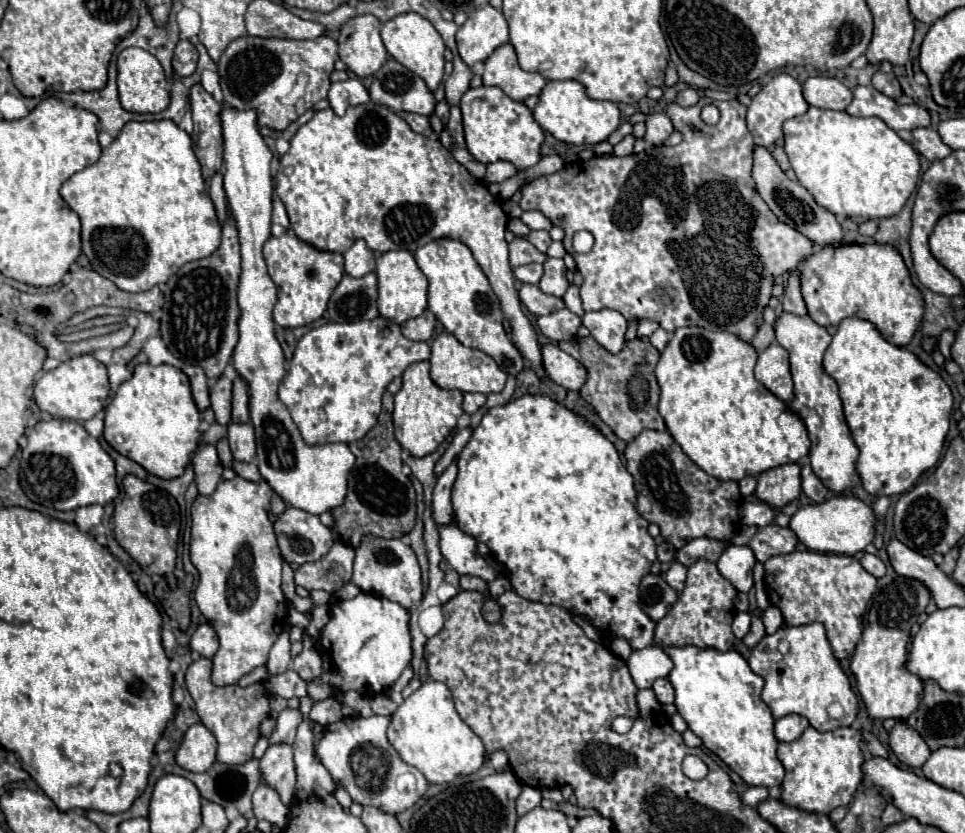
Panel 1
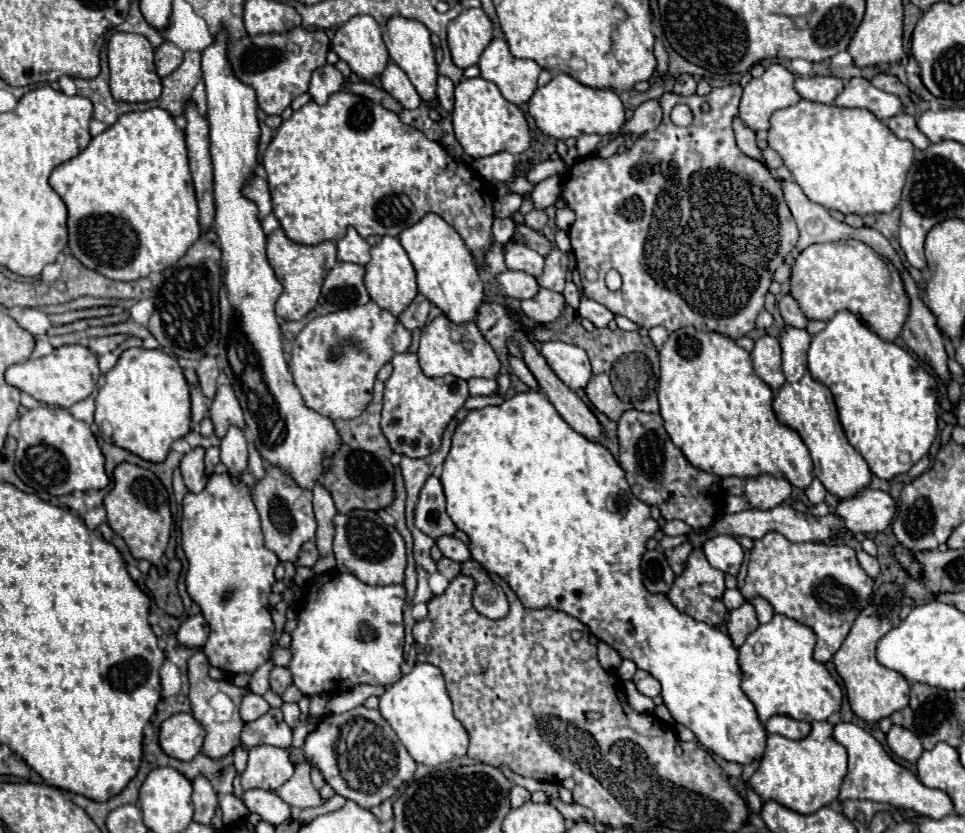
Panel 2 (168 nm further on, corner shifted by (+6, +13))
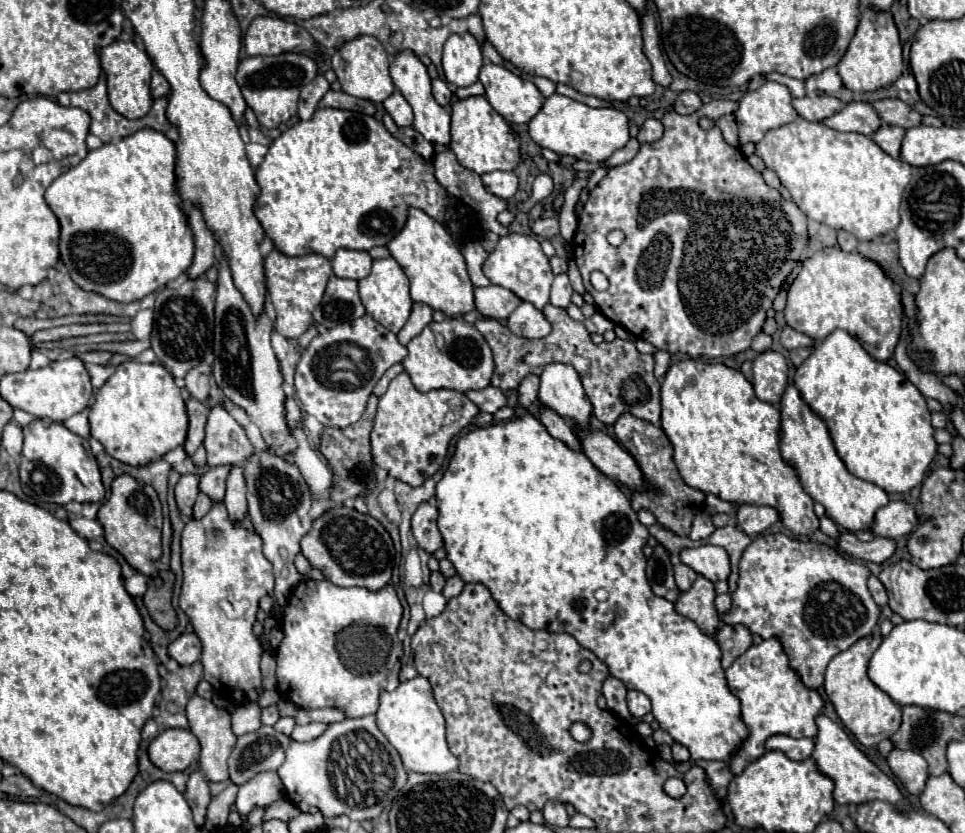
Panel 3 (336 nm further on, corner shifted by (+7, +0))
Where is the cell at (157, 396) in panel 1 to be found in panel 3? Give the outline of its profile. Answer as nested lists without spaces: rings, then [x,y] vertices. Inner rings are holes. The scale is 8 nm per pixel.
[[[127,360],[119,364],[111,378],[97,390],[95,402],[89,406],[89,426],[91,436],[105,446],[109,456],[139,466],[139,462],[153,462],[169,450],[183,446],[187,436],[187,412],[181,390],[161,364]]]

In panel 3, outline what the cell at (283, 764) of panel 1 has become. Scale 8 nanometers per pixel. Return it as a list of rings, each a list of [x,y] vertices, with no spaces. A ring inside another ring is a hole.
[[[277,772],[257,774],[251,782],[243,784],[237,794],[237,810],[239,814],[249,814],[253,808],[267,808],[275,800],[283,796],[283,784],[279,782]]]

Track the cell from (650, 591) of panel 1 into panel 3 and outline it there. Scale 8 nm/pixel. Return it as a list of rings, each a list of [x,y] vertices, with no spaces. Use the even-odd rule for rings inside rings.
[[[659,544],[647,560],[647,578],[657,596],[675,602],[679,598],[679,588],[673,580],[673,564],[669,556],[671,554],[667,552],[667,548]]]

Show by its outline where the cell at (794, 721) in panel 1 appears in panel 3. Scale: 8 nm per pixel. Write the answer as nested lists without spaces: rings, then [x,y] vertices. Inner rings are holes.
[[[777,734],[777,736],[771,736],[765,744],[767,750],[779,750],[783,752],[787,758],[795,760],[795,762],[801,762],[801,760],[807,760],[811,756],[811,750],[813,750],[813,738],[791,738],[791,736],[783,736],[783,734]]]

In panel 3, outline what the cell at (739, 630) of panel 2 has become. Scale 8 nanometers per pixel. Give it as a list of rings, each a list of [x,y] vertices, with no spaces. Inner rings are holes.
[[[723,624],[717,630],[715,638],[723,652],[723,668],[729,668],[733,664],[733,660],[751,646],[751,632],[741,624],[735,624],[735,626]]]

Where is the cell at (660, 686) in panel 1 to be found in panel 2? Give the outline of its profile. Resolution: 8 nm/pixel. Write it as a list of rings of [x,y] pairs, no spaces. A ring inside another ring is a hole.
[[[638,669],[632,679],[634,679],[634,683],[636,683],[636,687],[638,687],[640,693],[644,693],[644,695],[648,695],[648,697],[660,695],[660,681],[654,679],[648,671]]]

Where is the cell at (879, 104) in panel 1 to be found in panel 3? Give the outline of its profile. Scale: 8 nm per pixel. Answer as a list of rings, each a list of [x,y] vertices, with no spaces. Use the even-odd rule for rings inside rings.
[[[851,102],[841,110],[839,114],[823,120],[825,126],[839,130],[839,132],[859,132],[865,136],[871,136],[879,126],[879,116],[875,114],[871,104],[865,102]]]

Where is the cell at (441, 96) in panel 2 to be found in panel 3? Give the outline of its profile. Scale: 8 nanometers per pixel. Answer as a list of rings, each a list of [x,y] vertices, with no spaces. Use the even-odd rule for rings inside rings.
[[[435,78],[433,80],[433,96],[443,108],[449,108],[449,102],[451,102],[451,96],[453,96],[453,88],[447,82],[443,82],[441,78]]]

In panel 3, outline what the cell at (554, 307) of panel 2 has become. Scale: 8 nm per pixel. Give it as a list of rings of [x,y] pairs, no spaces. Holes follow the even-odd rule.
[[[521,302],[517,310],[507,318],[507,328],[521,338],[545,338],[551,332],[551,324],[541,310],[535,310],[529,302]]]

